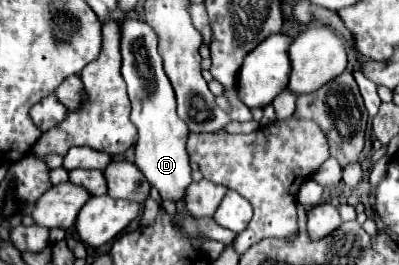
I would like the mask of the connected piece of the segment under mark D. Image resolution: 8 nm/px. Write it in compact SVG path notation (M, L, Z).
M122 21L122 77L128 85L132 103L132 123L138 127L138 141L134 145L134 163L144 177L154 185L162 199L184 201L186 189L192 183L190 159L186 153L188 127L176 113L174 89L162 69L162 57L156 49L156 33L142 21Z

